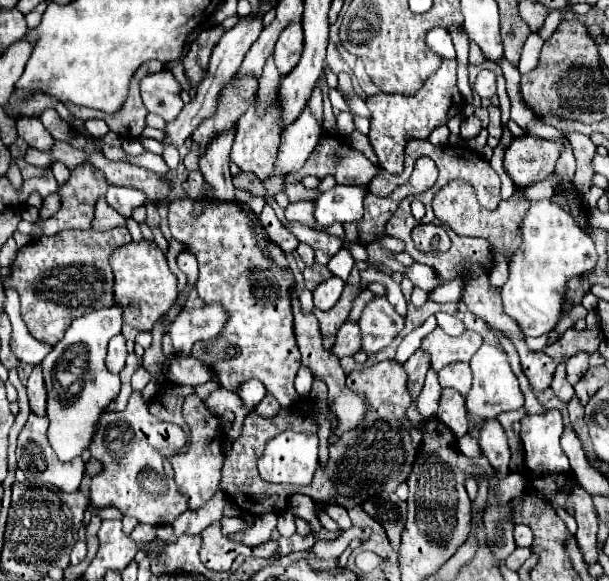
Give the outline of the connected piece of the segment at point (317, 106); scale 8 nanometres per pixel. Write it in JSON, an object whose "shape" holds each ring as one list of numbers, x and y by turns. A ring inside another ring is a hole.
{"shape":[[319,88,313,90,313,96,311,96,311,100,309,100,309,108,311,108,311,112,317,116,317,120,323,118,323,102,321,102,321,90,319,90]]}

